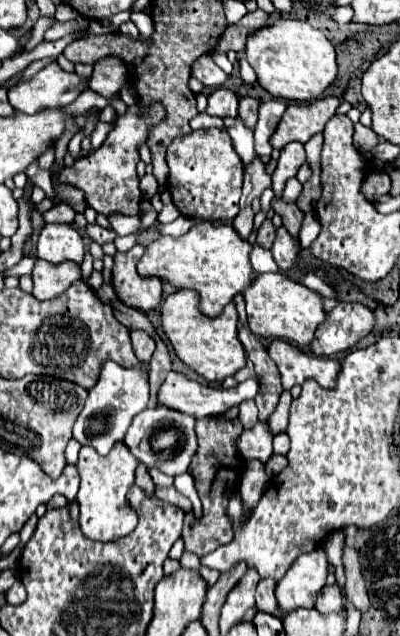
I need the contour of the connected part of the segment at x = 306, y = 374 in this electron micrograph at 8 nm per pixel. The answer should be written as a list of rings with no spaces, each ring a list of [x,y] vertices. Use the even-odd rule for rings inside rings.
[[[272,340],[272,344],[268,346],[268,354],[280,370],[284,390],[290,390],[296,384],[302,386],[306,380],[316,380],[318,386],[332,388],[334,376],[338,376],[340,362],[306,356],[296,346],[284,340]]]

